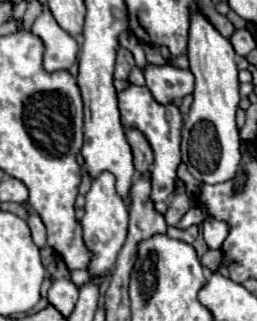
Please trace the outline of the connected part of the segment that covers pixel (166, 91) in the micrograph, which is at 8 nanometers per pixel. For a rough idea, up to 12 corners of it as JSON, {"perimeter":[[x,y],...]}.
{"perimeter":[[146,63],[146,87],[158,103],[194,91],[188,69]]}

